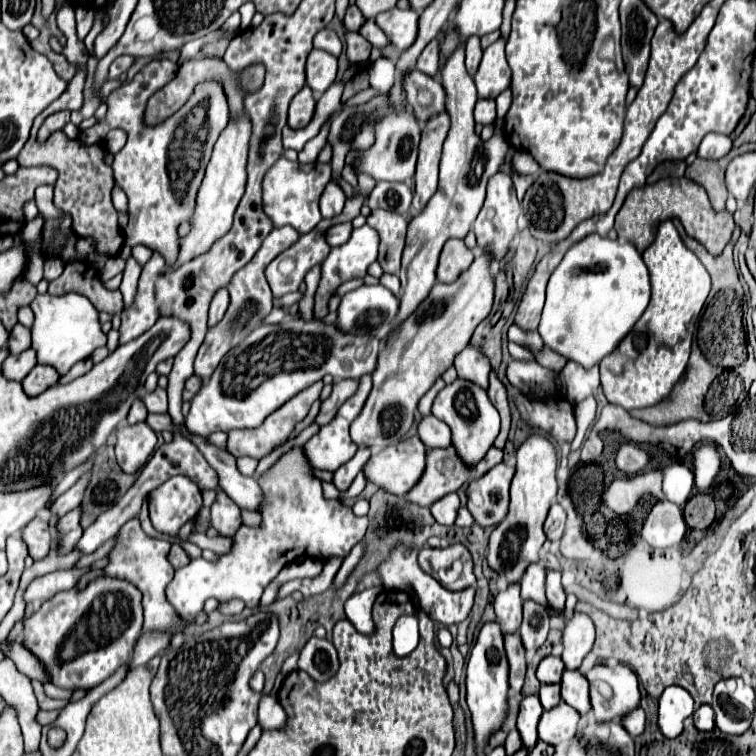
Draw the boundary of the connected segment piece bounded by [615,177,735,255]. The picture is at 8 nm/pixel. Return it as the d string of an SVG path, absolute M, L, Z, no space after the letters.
M665 177L653 185L637 187L625 197L623 207L615 217L615 231L621 241L631 241L635 249L643 253L653 243L659 223L663 223L665 219L673 219L673 217L679 217L687 233L695 237L697 241L701 241L711 255L723 253L735 229L733 215L727 211L713 211L703 187L699 187L687 177Z

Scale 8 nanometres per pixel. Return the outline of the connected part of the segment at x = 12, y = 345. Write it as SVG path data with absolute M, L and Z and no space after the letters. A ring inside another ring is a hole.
M17 323L13 327L13 331L9 333L9 343L7 349L11 355L19 355L21 351L25 351L27 347L31 347L31 331L27 327L23 327L21 323Z

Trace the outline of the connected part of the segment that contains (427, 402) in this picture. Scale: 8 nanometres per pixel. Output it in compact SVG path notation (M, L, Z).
M435 381L435 385L421 397L421 401L419 401L419 411L421 411L421 415L429 415L429 413L431 413L433 399L437 397L437 393L439 393L443 387L445 387L443 381Z

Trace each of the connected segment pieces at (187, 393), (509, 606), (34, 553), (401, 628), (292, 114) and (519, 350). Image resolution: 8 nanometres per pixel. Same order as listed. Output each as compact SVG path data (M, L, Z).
M189 377L185 381L185 389L183 389L183 401L191 401L191 397L195 397L195 393L199 391L199 385L201 385L201 377Z
M509 585L507 591L501 591L495 597L495 613L497 619L501 621L501 633L517 633L521 627L521 595L519 595L519 585Z
M35 517L25 529L23 529L23 543L29 549L29 555L39 561L51 551L51 533L49 523L43 517Z
M401 615L393 627L393 651L403 657L417 647L419 629L417 629L417 615Z
M303 87L291 101L289 105L289 119L287 125L291 129L299 129L303 125L307 125L307 121L311 121L311 113L315 111L315 99L309 87Z
M514 342L508 343L508 351L517 360L535 361L534 355L529 350Z

